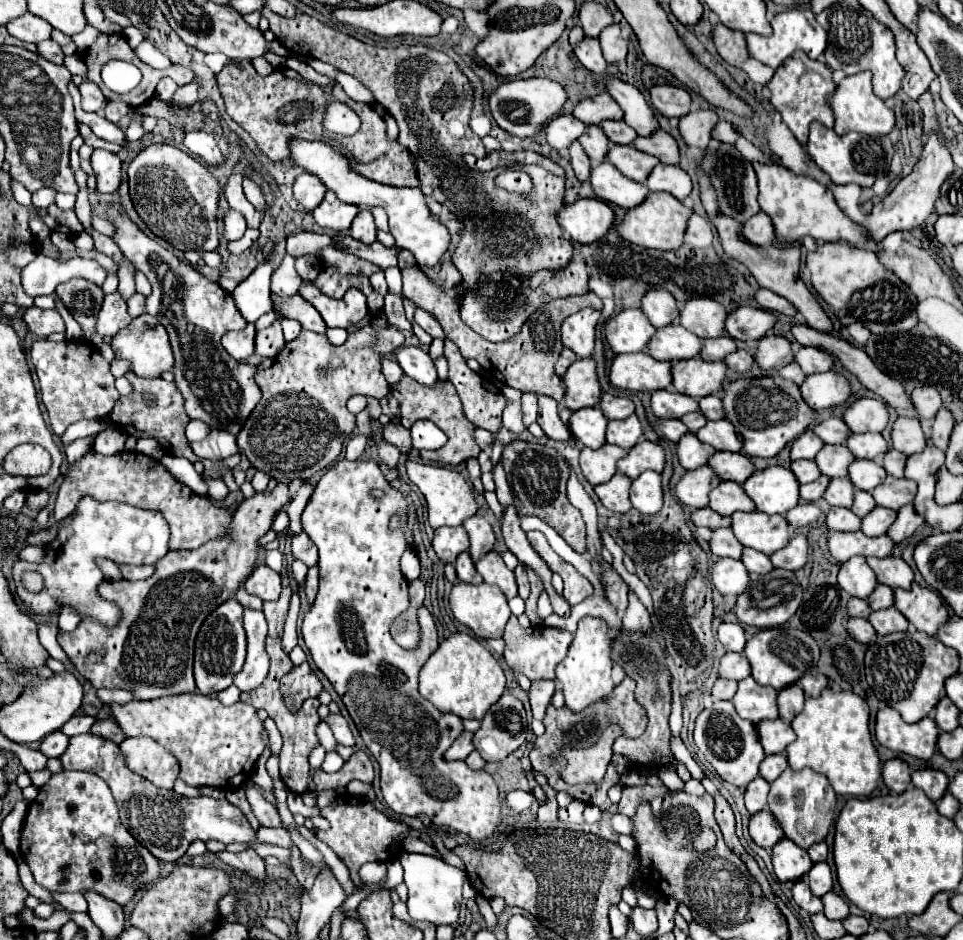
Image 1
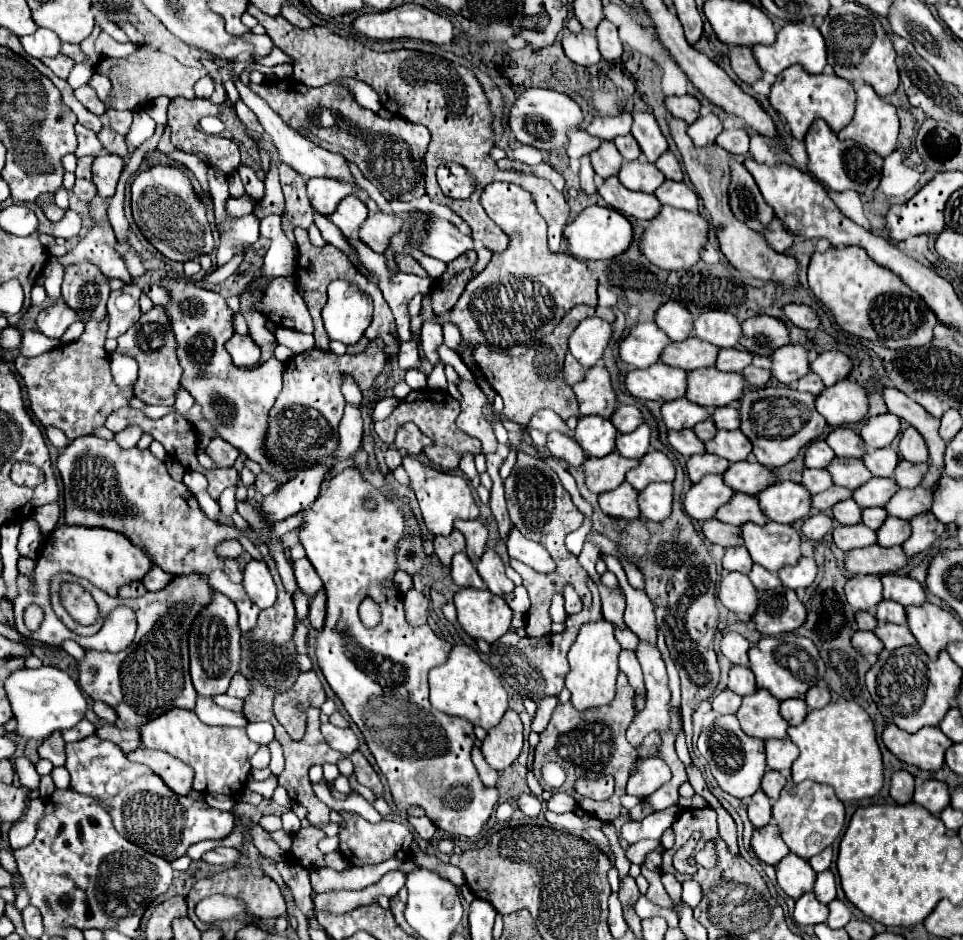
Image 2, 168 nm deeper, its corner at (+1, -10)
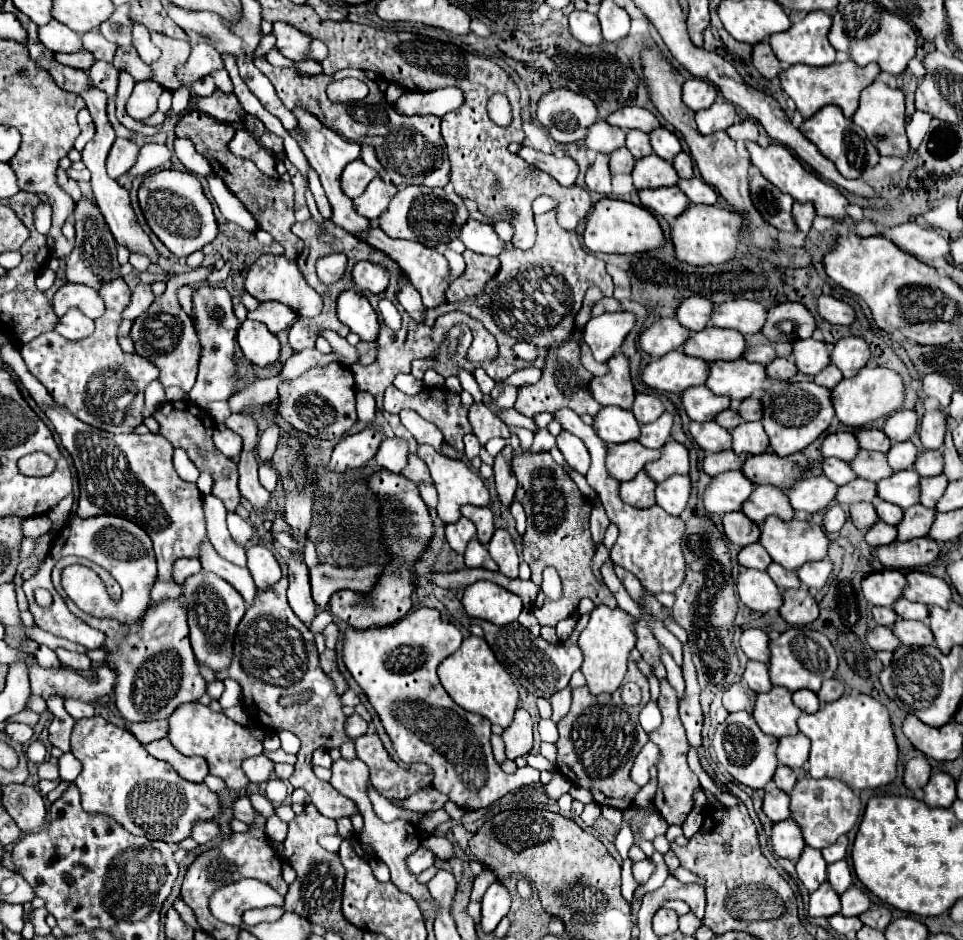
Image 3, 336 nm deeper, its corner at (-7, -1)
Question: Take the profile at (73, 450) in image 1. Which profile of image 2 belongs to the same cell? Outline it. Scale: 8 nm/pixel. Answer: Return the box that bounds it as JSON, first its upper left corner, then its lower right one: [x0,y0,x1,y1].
[46,428,68,450]

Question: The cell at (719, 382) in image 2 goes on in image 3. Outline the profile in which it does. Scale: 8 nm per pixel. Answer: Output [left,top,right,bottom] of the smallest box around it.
[706,359,766,401]

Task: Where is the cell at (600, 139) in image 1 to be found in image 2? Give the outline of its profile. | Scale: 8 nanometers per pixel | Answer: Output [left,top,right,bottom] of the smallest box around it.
[590,140,622,178]

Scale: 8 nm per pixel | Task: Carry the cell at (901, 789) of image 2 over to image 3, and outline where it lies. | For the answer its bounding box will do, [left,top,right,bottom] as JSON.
[904,757,930,789]

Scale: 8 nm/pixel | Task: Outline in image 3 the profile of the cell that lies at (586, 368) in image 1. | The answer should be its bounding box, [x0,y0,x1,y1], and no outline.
[590,353,634,409]

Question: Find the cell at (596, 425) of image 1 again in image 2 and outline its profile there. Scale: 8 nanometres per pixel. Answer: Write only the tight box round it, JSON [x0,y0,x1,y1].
[574,416,618,458]

